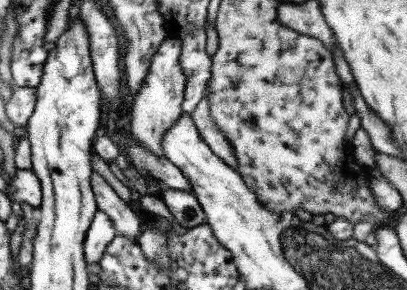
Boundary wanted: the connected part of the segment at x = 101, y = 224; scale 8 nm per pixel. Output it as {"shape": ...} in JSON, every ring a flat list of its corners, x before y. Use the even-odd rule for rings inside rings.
{"shape":[[101,210,95,215,85,243,86,260,91,264,99,264,105,251,117,236,115,224,110,216]]}

